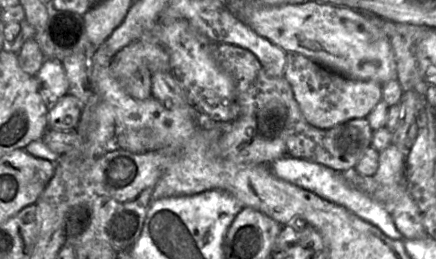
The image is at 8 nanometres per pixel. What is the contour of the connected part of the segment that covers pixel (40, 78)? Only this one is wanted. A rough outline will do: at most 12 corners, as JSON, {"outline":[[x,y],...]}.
{"outline":[[45,58],[35,77],[48,106],[68,93],[61,60]]}

